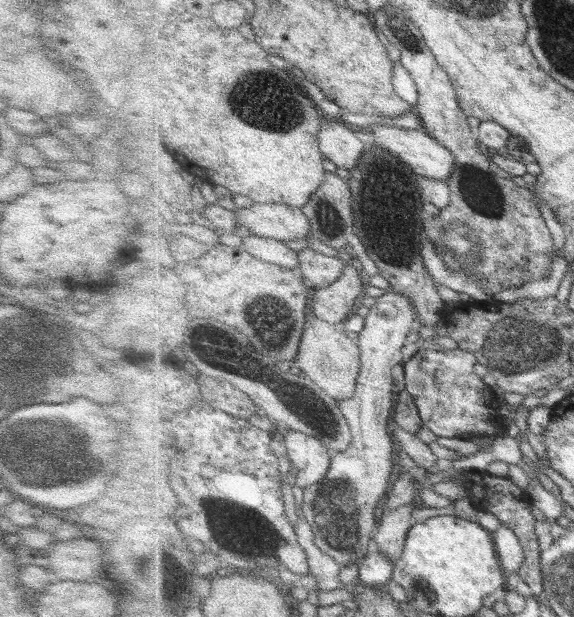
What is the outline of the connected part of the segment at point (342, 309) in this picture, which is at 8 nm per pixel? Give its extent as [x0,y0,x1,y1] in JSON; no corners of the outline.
[313,267,365,325]

